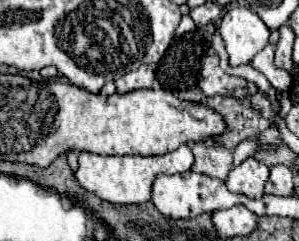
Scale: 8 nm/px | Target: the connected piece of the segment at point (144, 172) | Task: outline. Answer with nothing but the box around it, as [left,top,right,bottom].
[76,144,194,204]

